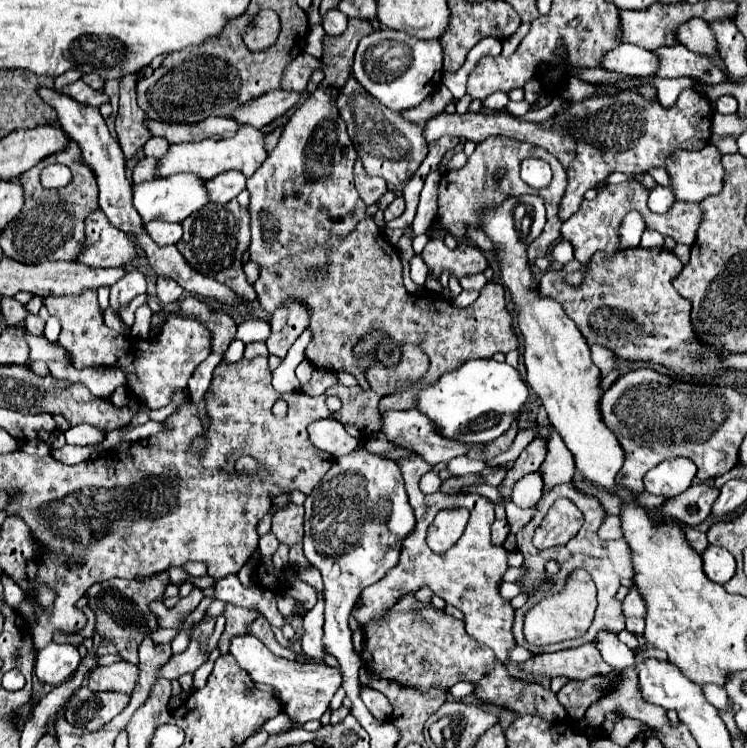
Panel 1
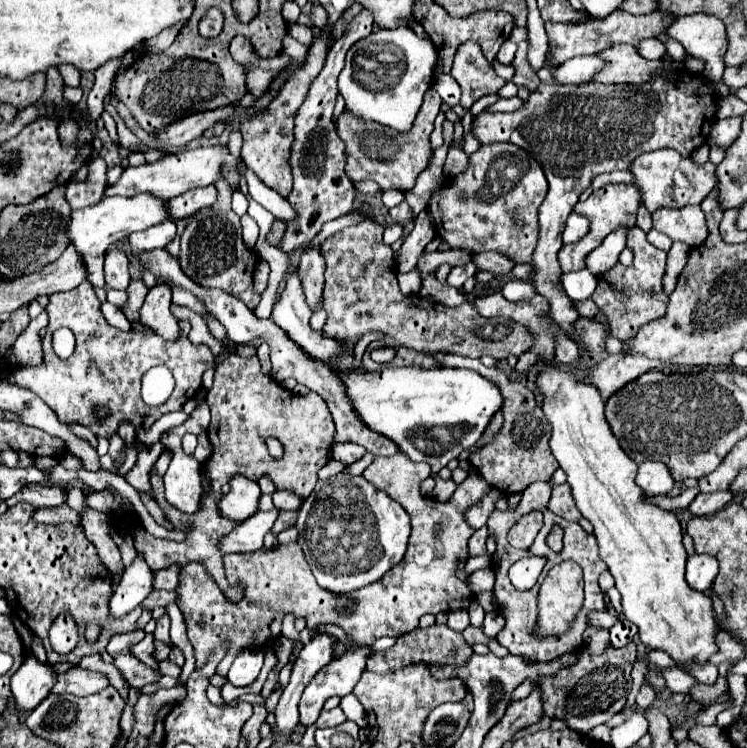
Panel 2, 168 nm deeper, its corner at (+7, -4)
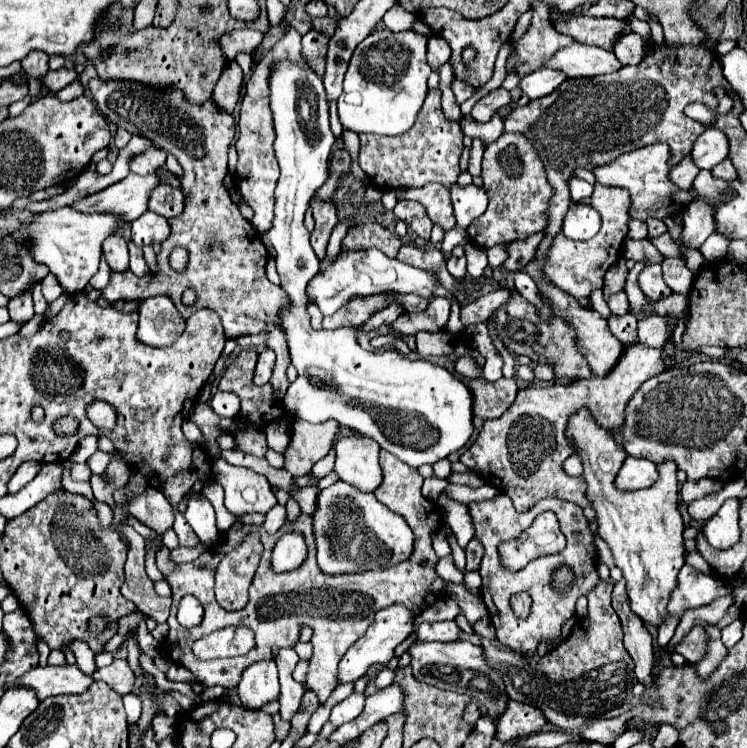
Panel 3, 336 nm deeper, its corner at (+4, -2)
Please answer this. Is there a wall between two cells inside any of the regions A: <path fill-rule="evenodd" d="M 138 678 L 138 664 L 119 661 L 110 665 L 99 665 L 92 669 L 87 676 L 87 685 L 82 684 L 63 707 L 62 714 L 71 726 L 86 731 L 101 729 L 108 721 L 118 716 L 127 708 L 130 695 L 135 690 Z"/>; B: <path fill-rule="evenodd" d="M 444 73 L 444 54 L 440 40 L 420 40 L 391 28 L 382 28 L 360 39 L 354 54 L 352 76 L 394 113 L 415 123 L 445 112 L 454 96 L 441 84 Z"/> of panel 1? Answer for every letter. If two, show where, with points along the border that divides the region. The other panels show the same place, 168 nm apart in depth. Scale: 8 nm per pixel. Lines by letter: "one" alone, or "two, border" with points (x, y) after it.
A: two, border (87, 684), (92, 691), (125, 692), (129, 695)
B: two, border (440, 83), (420, 103), (399, 113)

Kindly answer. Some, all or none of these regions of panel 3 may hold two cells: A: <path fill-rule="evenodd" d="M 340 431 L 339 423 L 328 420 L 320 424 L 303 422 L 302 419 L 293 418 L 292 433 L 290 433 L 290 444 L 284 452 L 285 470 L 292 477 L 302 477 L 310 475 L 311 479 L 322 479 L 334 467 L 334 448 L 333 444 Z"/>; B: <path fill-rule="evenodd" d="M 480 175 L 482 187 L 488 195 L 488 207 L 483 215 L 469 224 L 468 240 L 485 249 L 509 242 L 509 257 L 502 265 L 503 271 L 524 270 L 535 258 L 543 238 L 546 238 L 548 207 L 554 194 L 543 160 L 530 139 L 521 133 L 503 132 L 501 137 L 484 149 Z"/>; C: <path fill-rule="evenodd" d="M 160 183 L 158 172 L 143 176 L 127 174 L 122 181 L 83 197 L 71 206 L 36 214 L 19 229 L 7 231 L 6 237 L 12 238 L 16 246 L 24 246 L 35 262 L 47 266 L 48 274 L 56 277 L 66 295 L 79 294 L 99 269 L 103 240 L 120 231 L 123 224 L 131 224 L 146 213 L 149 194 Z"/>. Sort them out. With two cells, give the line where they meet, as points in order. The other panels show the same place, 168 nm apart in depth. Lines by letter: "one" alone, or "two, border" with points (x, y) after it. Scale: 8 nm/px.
A: two, border (332, 447), (310, 469), (309, 474)
B: two, border (545, 230), (535, 231), (525, 238), (509, 242)
C: two, border (69, 206), (84, 213), (112, 213), (122, 224)

